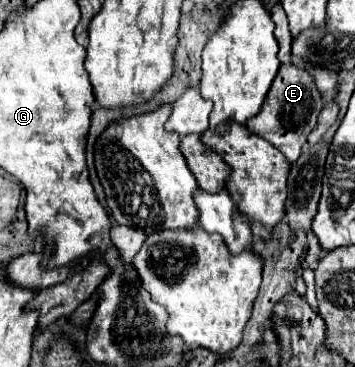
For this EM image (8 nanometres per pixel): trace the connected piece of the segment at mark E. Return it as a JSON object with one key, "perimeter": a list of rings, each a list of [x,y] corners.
{"perimeter":[[[285,64],[279,68],[259,114],[247,120],[247,128],[263,136],[267,142],[271,142],[277,150],[283,152],[289,164],[293,164],[301,154],[301,146],[307,142],[307,136],[317,124],[321,108],[323,108],[323,98],[313,82],[313,76],[297,64]]]}

